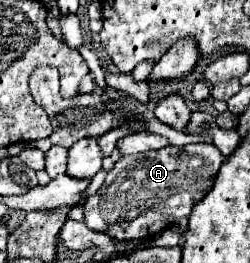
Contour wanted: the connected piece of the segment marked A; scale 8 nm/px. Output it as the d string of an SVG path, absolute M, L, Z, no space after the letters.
M195 144L165 146L155 152L143 152L143 156L123 156L107 172L107 178L105 178L103 186L97 190L97 194L85 200L85 204L83 204L85 222L91 230L101 230L119 240L139 240L139 238L155 236L163 228L177 224L183 216L189 216L191 206L197 204L211 190L215 172L219 170L219 164L223 160L225 158L217 150L217 146L213 146L213 150L209 150L209 152L195 152Z

